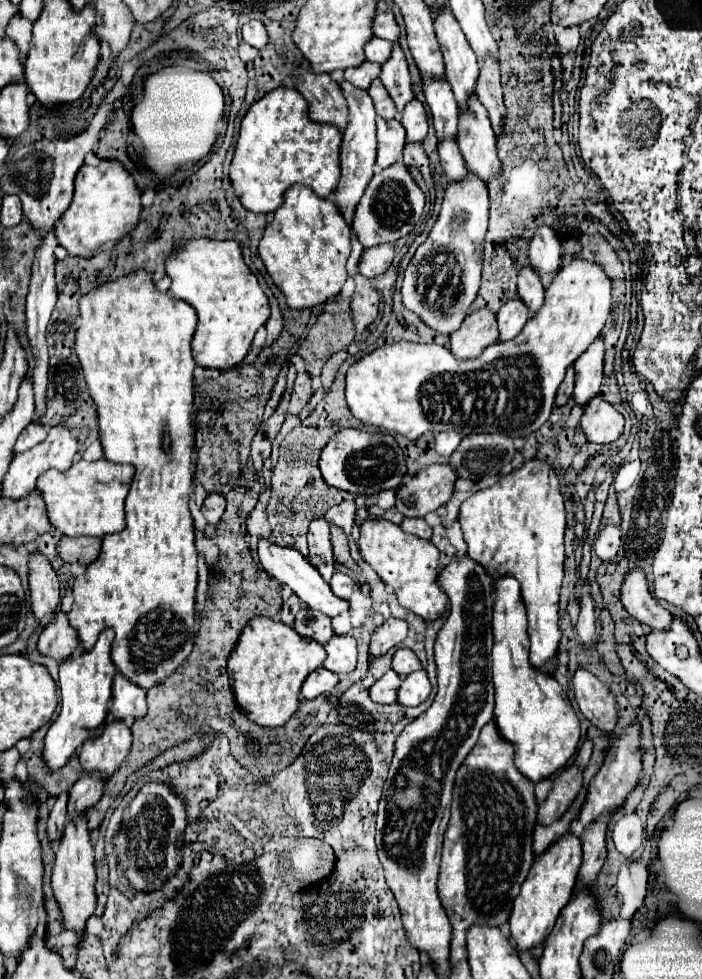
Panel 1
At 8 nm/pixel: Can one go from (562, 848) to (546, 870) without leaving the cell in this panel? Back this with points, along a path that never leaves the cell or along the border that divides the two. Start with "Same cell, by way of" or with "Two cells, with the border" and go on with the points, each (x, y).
Same cell, by way of (548, 864)

